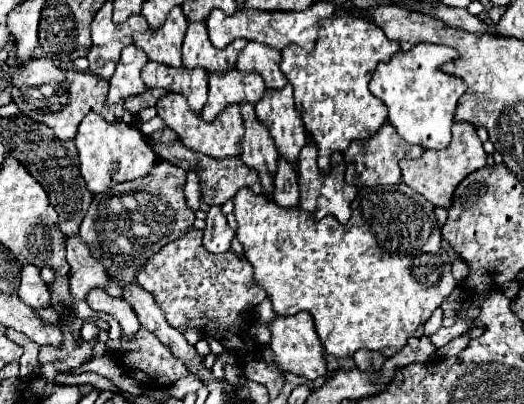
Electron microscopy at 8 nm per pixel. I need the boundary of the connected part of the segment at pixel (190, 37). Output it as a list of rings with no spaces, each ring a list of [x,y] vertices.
[[[189,23],[183,41],[183,65],[185,69],[201,67],[207,73],[227,73],[235,69],[247,41],[233,41],[227,49],[211,49],[205,23]]]

